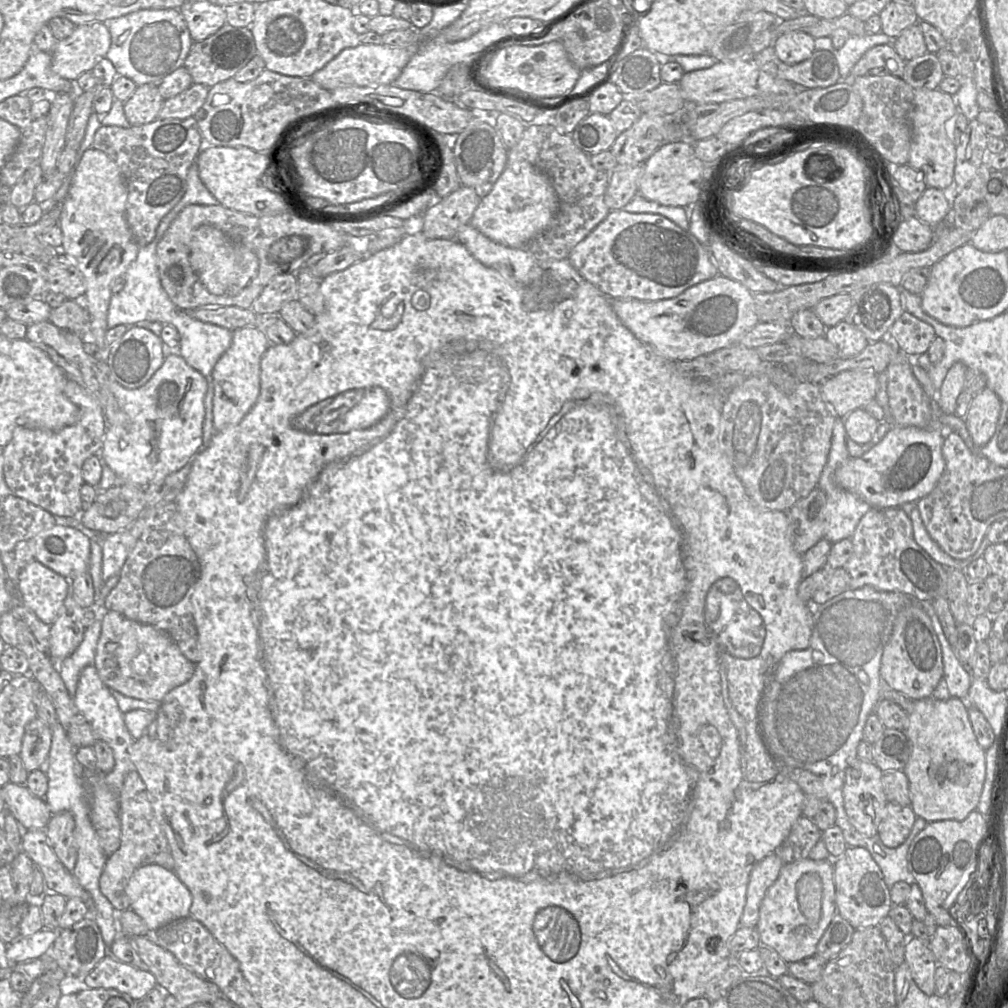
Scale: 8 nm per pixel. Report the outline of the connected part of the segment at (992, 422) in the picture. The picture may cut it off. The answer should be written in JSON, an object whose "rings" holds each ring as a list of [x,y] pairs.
{"rings":[[[988,387],[973,395],[963,419],[971,439],[976,445],[983,446],[992,438],[1000,412],[1001,400]]]}

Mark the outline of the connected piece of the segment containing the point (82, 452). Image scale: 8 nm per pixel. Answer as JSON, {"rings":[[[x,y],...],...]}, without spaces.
{"rings":[[[68,379],[64,394],[80,408],[80,419],[75,424],[66,426],[59,431],[16,427],[11,441],[3,447],[3,473],[11,494],[43,508],[53,516],[78,517],[85,507],[80,495],[80,489],[85,483],[82,477],[82,466],[86,459],[92,455],[99,456],[103,446],[105,422],[99,401],[77,382]]]}

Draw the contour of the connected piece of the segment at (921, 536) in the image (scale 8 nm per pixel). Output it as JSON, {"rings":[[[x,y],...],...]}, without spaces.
{"rings":[[[908,502],[901,505],[901,509],[904,510],[910,517],[913,526],[913,536],[916,543],[922,547],[936,562],[942,566],[950,566],[961,570],[965,574],[967,566],[978,558],[983,557],[986,548],[991,545],[988,538],[983,539],[978,550],[970,557],[966,559],[954,559],[946,554],[939,545],[931,538],[925,525],[921,519],[918,508],[911,510],[913,502]]]}

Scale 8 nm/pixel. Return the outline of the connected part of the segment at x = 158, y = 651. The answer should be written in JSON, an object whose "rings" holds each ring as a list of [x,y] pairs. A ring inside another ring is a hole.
{"rings":[[[108,611],[103,618],[93,666],[111,691],[135,699],[159,702],[169,692],[188,682],[195,671],[195,664],[182,654],[168,634],[115,611]]]}

